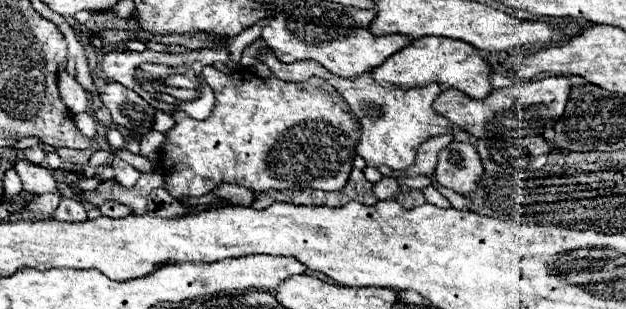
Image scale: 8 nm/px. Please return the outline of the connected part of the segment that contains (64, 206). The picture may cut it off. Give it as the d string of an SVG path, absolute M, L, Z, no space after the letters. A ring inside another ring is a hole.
M62 198L52 216L62 222L82 222L88 218L86 208L82 204L78 204L78 200L74 200L74 198Z

